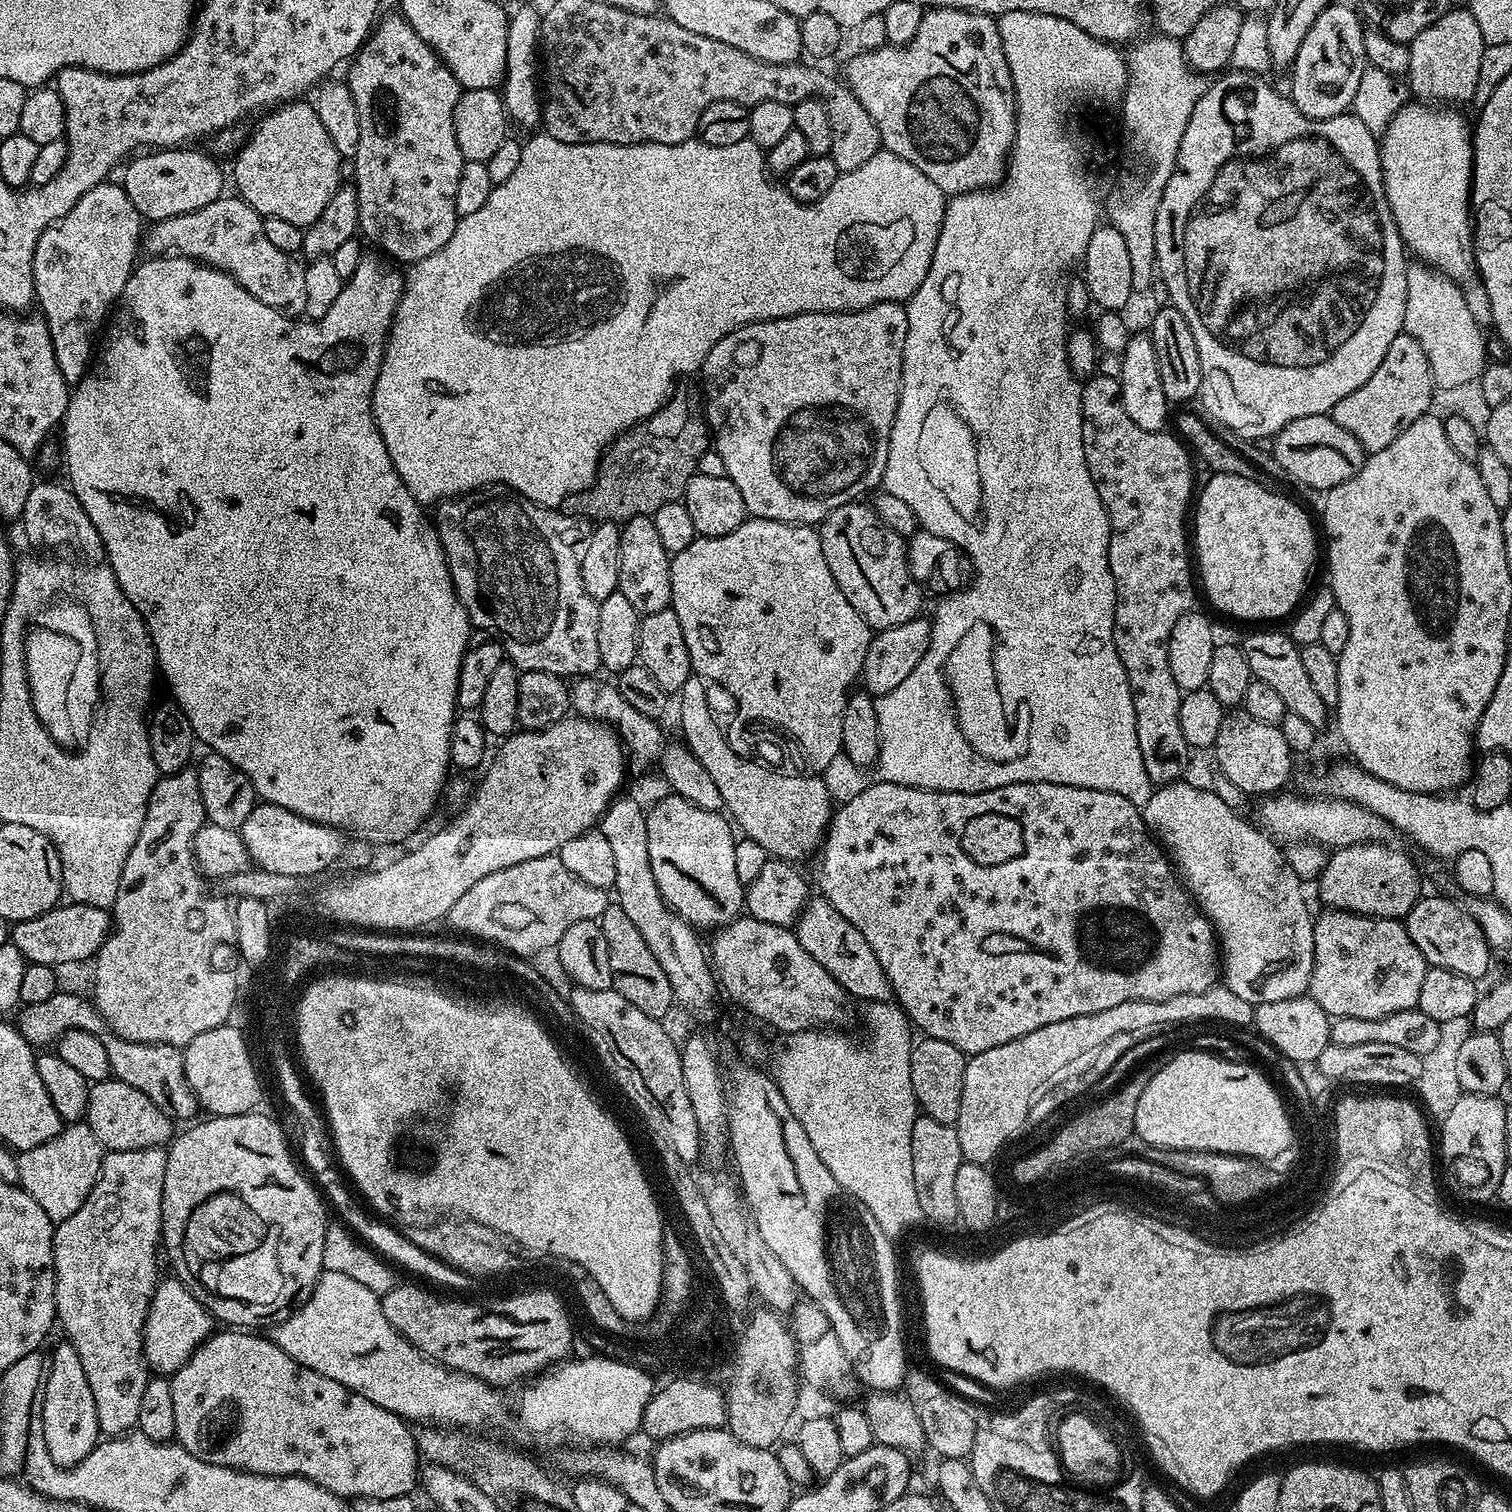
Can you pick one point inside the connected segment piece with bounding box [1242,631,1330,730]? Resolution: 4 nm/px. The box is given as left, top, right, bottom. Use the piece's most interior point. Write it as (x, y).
(1274, 658)

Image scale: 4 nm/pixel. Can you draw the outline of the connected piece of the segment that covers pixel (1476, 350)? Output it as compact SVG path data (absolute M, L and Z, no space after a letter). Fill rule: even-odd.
M1423 262L1409 263L1404 331L1422 346L1437 389L1464 388L1471 380L1479 381L1486 367L1486 335L1480 326L1481 321L1470 314L1464 292L1452 279Z

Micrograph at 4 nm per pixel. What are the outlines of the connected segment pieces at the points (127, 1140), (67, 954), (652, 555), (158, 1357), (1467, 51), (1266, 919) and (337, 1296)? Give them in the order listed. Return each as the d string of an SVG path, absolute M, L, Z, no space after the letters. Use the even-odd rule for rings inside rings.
M115 1078L97 1080L89 1087L86 1122L94 1138L98 1138L108 1152L164 1148L174 1136L172 1116L162 1114L142 1090L134 1090L134 1086L126 1086L126 1082Z
M64 902L46 914L38 914L38 918L15 921L10 928L10 942L24 955L28 964L41 963L56 970L60 964L91 961L113 927L109 909Z
M639 516L625 520L620 529L620 537L622 554L618 558L618 591L626 594L627 600L641 616L658 614L658 610L666 610L672 602L672 562L666 546L662 546L652 517Z
M175 1278L161 1279L144 1323L144 1359L149 1369L156 1374L175 1374L196 1353L196 1347L213 1335L212 1324L212 1313L192 1296L183 1282Z
M1449 7L1422 34L1418 34L1408 44L1410 66L1406 83L1411 95L1420 102L1452 102L1448 100L1468 100L1480 84L1480 71L1484 68L1486 45L1474 14L1467 7Z
M1184 783L1163 784L1157 787L1150 799L1143 804L1142 815L1144 817L1144 825L1147 826L1148 831L1158 841L1160 847L1164 849L1188 895L1192 897L1196 907L1212 923L1212 930L1218 941L1218 956L1222 961L1223 987L1230 989L1234 994L1238 994L1238 998L1246 998L1246 1002L1250 1002L1253 1006L1269 1004L1270 1002L1282 1002L1286 998L1298 998L1305 995L1308 991L1310 974L1314 966L1314 930L1312 929L1314 916L1313 913L1308 913L1308 904L1304 901L1305 885L1298 878L1298 874L1294 874L1294 870L1288 865L1287 855L1285 855L1281 845L1273 837L1257 827L1253 821L1252 825L1250 821L1243 820L1239 816L1241 813L1237 809L1230 807L1226 802L1222 802L1222 798L1217 796L1215 791L1208 789L1207 792L1204 788L1195 788L1192 784Z
M323 1271L320 1281L314 1286L310 1298L300 1305L296 1311L285 1318L281 1324L273 1324L270 1338L294 1362L322 1374L326 1378L334 1378L334 1382L342 1382L350 1390L362 1394L362 1398L370 1398L374 1406L382 1406L382 1410L390 1410L405 1422L417 1420L420 1426L447 1426L452 1430L480 1430L491 1416L500 1412L500 1396L493 1385L487 1384L464 1372L454 1372L437 1364L430 1357L418 1351L411 1342L386 1322L386 1314L382 1314L380 1297L374 1290L366 1290L354 1282L354 1278L346 1278L346 1274Z

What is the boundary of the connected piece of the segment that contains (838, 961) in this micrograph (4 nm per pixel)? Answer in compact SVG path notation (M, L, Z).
M809 899L796 919L794 931L798 942L802 942L802 950L806 950L806 954L810 954L810 958L814 958L814 962L826 970L826 974L836 979L849 997L857 996L863 1002L888 1002L893 999L890 982L878 958L874 958L870 942L866 942L866 938L862 938L862 934L854 930L854 926L850 926L850 922L846 922L846 918L842 918L842 914L838 914L828 900Z

